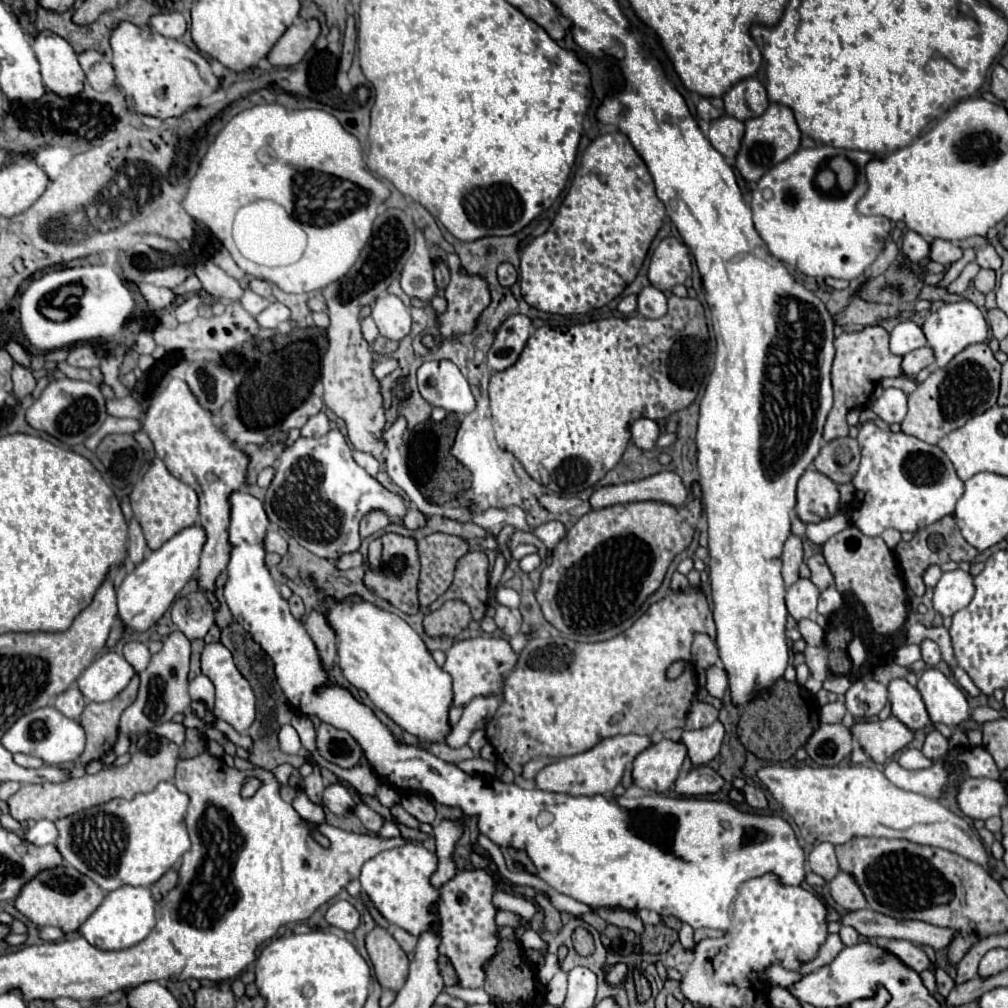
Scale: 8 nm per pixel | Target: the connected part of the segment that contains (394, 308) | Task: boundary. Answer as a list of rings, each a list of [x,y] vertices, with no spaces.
[[[395,294],[379,296],[373,304],[371,316],[379,328],[379,334],[389,340],[403,340],[411,330],[409,308]]]

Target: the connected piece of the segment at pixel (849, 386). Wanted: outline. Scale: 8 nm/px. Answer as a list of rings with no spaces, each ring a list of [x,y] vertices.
[[[867,326],[861,332],[841,334],[835,340],[835,360],[831,370],[833,380],[833,392],[835,392],[835,404],[827,416],[827,424],[823,430],[823,438],[829,442],[839,436],[849,434],[849,424],[845,420],[847,412],[855,406],[865,406],[873,394],[873,388],[883,378],[899,376],[901,374],[901,358],[889,352],[889,332],[881,326]]]

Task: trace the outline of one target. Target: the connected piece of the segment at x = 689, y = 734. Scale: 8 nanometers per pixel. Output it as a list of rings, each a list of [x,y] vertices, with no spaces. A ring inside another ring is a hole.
[[[717,720],[711,726],[699,728],[699,730],[685,730],[683,732],[683,744],[687,746],[689,758],[695,766],[709,764],[721,748],[723,742],[723,724]]]

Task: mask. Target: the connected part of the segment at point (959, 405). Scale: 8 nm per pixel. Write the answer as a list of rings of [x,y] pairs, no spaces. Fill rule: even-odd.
[[[987,344],[967,346],[945,368],[937,368],[909,394],[909,412],[901,422],[901,432],[927,444],[937,444],[945,434],[961,428],[973,414],[983,414],[997,404],[1001,364]]]

